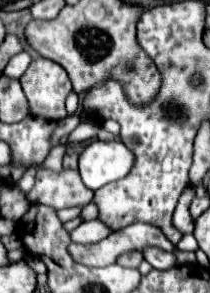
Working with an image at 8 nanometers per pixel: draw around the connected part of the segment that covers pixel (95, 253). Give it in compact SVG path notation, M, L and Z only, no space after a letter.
M137 222L133 226L127 226L125 230L111 232L107 238L103 238L97 244L69 244L69 254L75 262L83 266L109 266L115 264L121 254L127 252L143 252L145 248L161 248L167 252L173 252L175 246L161 234L161 230L153 224Z

